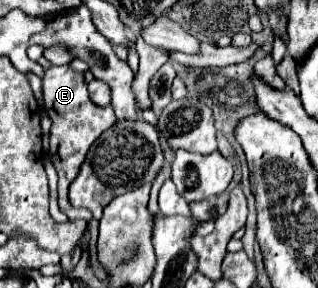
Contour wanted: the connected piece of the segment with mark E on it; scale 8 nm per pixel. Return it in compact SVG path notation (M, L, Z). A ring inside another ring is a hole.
M68 64L66 66L52 66L44 74L44 108L46 114L52 120L52 130L50 130L50 158L52 164L58 172L58 205L70 219L82 219L89 222L93 216L86 208L73 209L68 199L69 186L76 178L80 164L86 158L86 152L90 146L96 142L96 138L114 126L116 116L112 106L98 108L88 96L86 80L82 72L72 70Z

